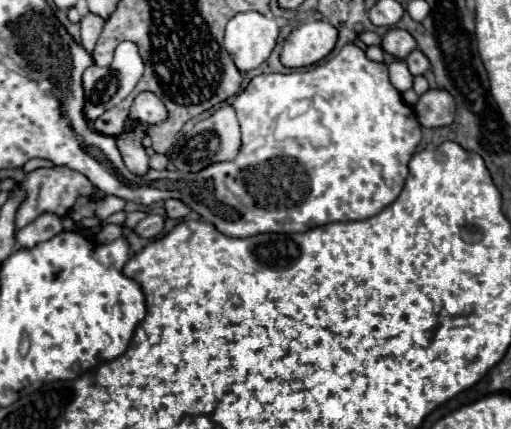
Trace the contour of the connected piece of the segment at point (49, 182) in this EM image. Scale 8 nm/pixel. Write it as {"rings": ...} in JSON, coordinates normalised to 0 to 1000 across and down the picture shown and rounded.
{"rings":[[[129,385],[78,389],[78,394],[55,403],[51,417],[39,427],[39,441],[51,450],[51,459],[31,492],[31,529],[35,534],[51,529],[55,520],[63,520],[82,497],[102,497],[110,506],[129,506],[133,492],[145,483],[145,473],[157,459],[188,459],[188,436],[172,422],[172,413],[164,413],[160,403],[153,403],[153,399],[145,399]]]}

